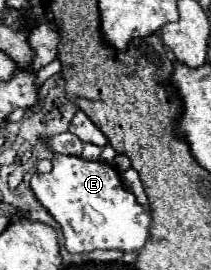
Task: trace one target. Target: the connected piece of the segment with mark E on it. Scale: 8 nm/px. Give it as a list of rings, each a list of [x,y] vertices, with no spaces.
[[[55,156],[51,172],[33,174],[31,188],[37,200],[59,222],[71,254],[85,254],[97,248],[139,252],[149,236],[149,210],[139,206],[135,196],[125,190],[119,170],[111,164],[79,156]]]

